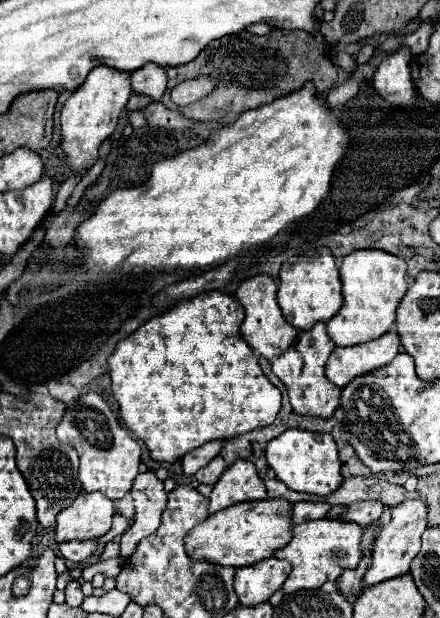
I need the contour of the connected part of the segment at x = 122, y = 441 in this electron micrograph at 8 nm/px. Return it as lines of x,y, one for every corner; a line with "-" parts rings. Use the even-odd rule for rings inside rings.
87,392
79,398
77,406
69,406
55,428
59,442
71,444
79,454
79,480
85,492
101,492
107,498
123,498
139,474
141,448
129,430
121,428
119,420
97,392

